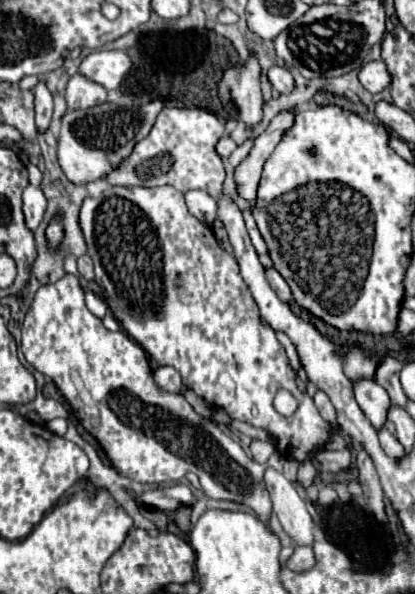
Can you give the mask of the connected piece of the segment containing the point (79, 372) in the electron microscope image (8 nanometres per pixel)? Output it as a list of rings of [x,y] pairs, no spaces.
[[[65,274],[59,282],[39,288],[21,330],[21,350],[25,360],[55,382],[55,386],[71,404],[81,426],[97,438],[107,458],[119,472],[123,472],[127,478],[149,484],[175,484],[185,474],[197,472],[201,488],[209,498],[241,502],[249,506],[261,520],[269,520],[271,500],[263,484],[267,464],[257,464],[251,456],[247,456],[237,440],[223,434],[213,420],[197,414],[183,394],[161,390],[153,382],[145,350],[125,332],[109,332],[103,322],[87,310],[79,276]]]

